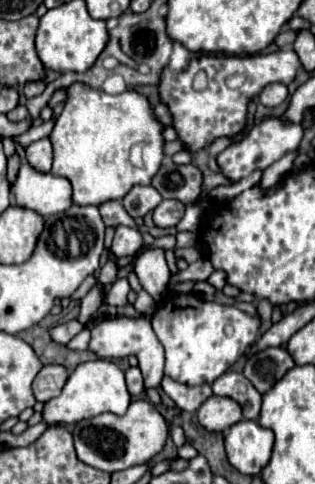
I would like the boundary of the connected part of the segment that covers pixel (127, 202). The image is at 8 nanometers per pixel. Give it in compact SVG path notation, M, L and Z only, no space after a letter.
M136 185L136 187L132 187L128 193L126 193L126 197L122 199L122 203L124 203L124 209L128 211L128 215L130 217L144 217L146 213L150 213L152 209L156 209L156 205L162 201L162 197L160 197L160 193L152 187L152 185L146 185L146 187L142 187L142 185Z

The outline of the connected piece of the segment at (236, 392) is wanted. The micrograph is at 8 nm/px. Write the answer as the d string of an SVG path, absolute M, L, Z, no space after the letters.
M226 371L212 383L214 395L220 397L230 397L240 403L244 419L256 421L260 417L260 405L262 405L262 395L254 389L254 385L236 371Z

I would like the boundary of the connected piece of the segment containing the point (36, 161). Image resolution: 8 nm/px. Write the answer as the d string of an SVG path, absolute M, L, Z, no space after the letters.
M48 137L34 141L26 147L26 159L32 167L40 169L40 171L50 171L52 165L52 143Z

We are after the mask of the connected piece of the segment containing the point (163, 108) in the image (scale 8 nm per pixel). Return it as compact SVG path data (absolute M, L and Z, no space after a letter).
M160 102L153 108L153 114L163 125L165 126L173 125L172 117L170 115L168 107L163 103Z

